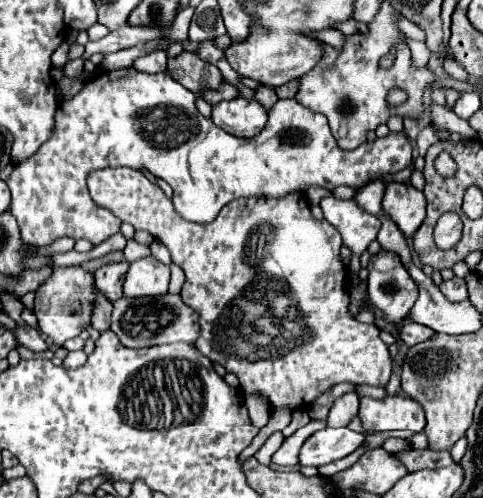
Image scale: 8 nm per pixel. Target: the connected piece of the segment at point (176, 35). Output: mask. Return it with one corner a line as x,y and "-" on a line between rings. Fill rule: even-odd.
188,6
188,8
184,8
184,10
176,16
174,26
172,26
170,34
168,34
168,38
170,38
172,42
178,42
178,40
188,38
188,28
190,28
190,18
192,18
192,12
194,12
194,10

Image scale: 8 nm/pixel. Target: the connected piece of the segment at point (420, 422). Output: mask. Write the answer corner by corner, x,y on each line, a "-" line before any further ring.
400,394
388,396
384,400
374,400
370,396
360,398
358,412
364,430
368,432
390,432
390,430
412,430
422,432
426,420
422,406

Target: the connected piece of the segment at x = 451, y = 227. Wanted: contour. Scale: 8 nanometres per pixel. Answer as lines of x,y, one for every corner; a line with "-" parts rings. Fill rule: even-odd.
446,212
440,216
440,220
436,222
436,228
434,228
434,240
440,248
448,250
448,248
454,248
458,244
462,236
462,222
460,222
460,216
456,212

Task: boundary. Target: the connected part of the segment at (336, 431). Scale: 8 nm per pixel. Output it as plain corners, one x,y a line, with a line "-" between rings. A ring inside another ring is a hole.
330,428
314,432
300,448
298,464
320,468
334,460
340,460
354,452
366,440
364,434
352,432
348,428

